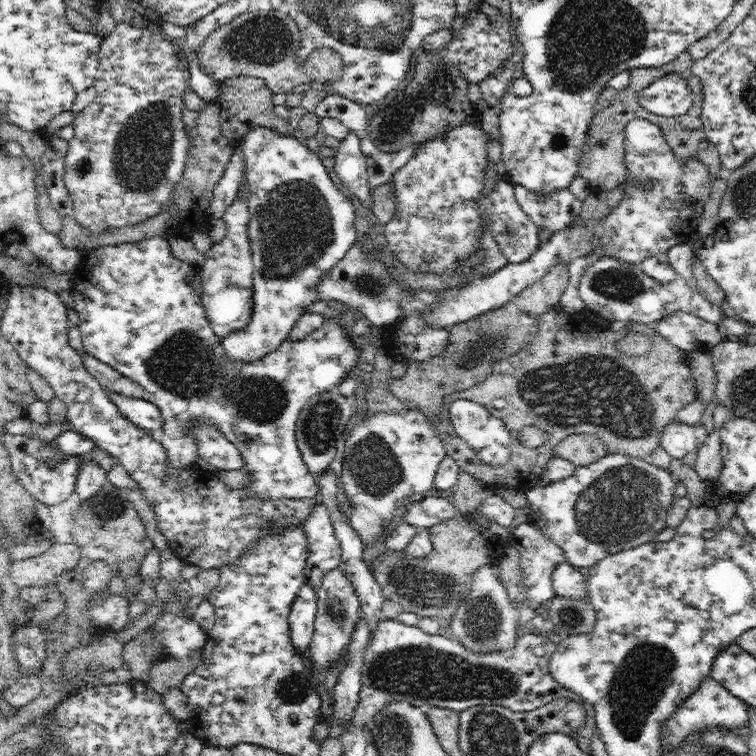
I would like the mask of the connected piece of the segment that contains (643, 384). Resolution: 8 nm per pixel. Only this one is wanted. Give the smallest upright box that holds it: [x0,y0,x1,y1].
[439,309,696,492]

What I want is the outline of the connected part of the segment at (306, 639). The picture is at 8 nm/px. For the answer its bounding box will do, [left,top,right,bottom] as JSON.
[289,583,318,654]

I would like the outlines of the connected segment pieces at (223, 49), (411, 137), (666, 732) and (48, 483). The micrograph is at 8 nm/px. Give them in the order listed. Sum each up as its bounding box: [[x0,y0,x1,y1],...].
[[197,10,343,94],[368,50,479,152],[662,676,747,751],[2,431,117,506]]

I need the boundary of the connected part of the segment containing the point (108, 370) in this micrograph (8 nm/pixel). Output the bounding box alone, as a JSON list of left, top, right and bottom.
[81,354,145,398]

